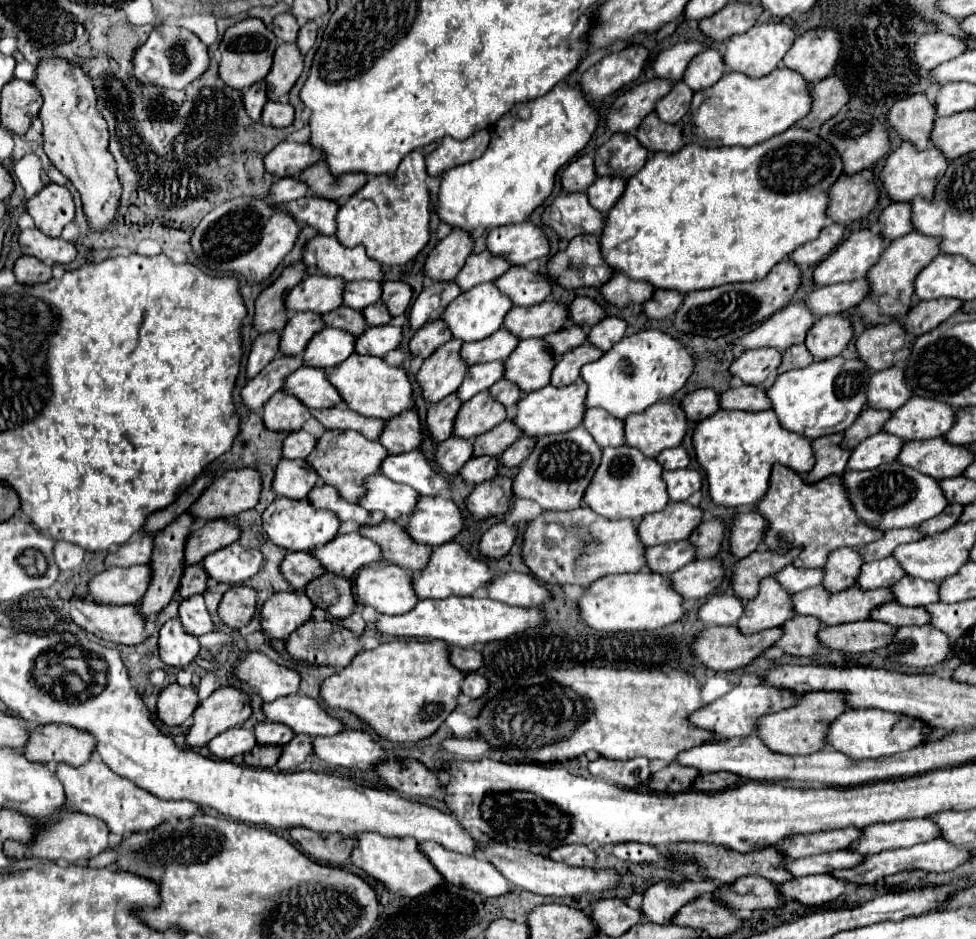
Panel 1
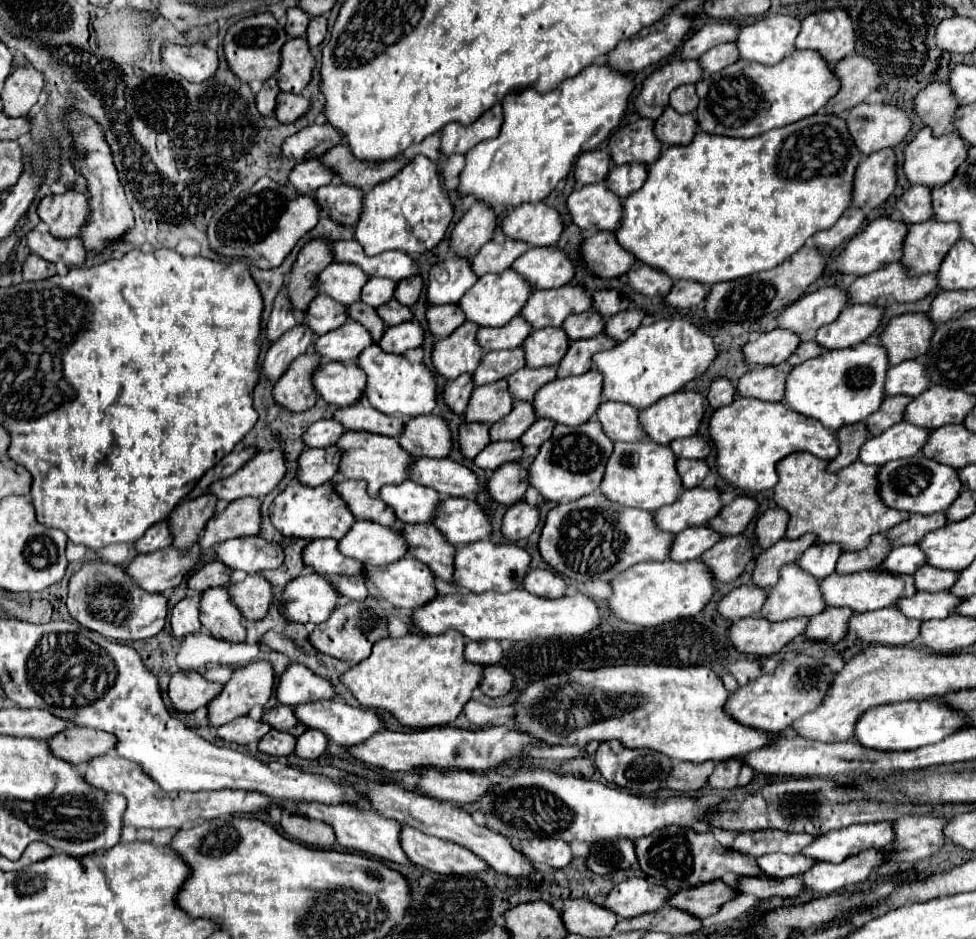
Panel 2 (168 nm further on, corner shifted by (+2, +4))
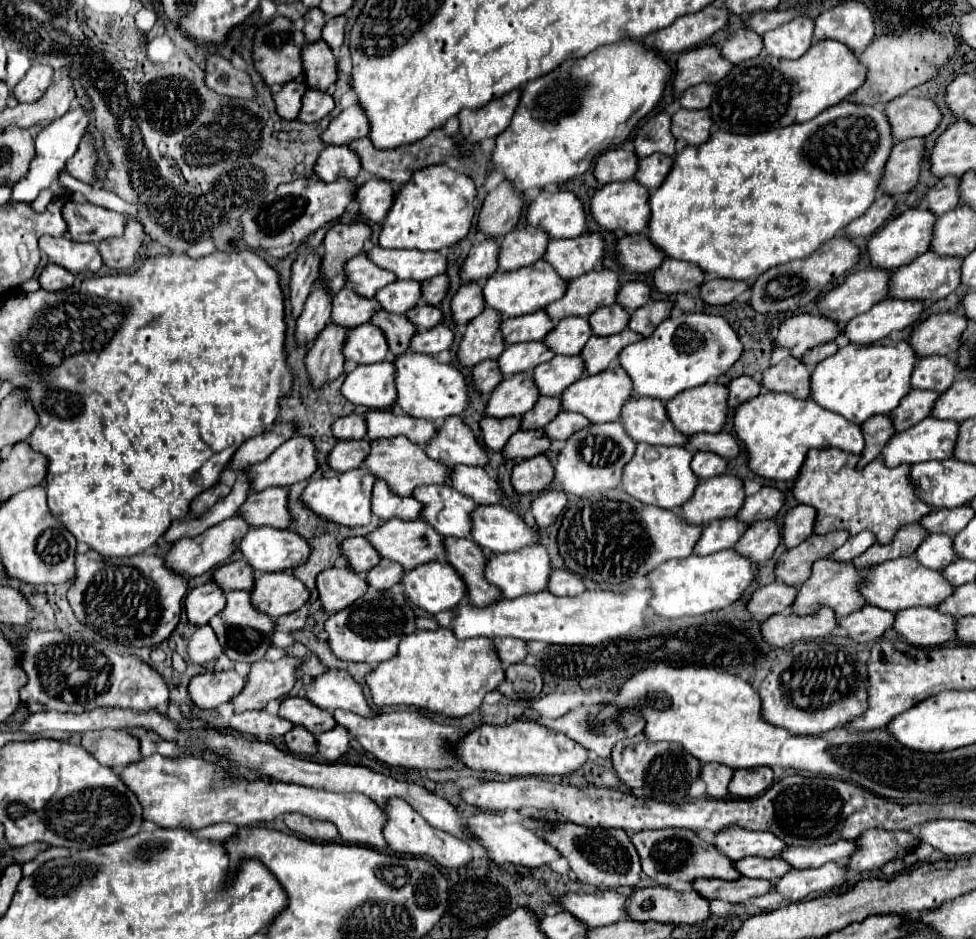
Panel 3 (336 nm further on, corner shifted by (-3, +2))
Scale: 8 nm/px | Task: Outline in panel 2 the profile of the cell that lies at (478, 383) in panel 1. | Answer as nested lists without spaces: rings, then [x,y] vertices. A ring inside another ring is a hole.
[[[513,348],[513,350],[497,350],[497,352],[487,352],[479,364],[479,368],[473,372],[473,382],[475,386],[491,384],[501,378],[511,376],[513,372],[521,370],[525,366],[525,350]]]

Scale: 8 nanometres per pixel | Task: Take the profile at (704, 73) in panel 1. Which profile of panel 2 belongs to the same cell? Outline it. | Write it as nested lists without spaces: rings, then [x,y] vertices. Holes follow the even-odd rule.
[[[727,42],[727,44],[721,44],[721,46],[715,46],[711,50],[707,50],[699,62],[703,66],[705,72],[719,72],[723,70],[725,66],[737,62],[741,56],[737,52],[737,44],[735,42]]]

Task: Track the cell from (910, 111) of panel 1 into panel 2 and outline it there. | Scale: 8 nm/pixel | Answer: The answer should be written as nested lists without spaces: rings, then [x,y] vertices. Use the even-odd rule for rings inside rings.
[[[933,82],[915,98],[917,114],[929,128],[933,128],[935,136],[943,136],[951,130],[957,108],[959,104],[947,82]]]

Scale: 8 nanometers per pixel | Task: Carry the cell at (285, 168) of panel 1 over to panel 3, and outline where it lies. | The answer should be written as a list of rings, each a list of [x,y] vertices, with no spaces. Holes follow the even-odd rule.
[[[358,104],[346,108],[340,112],[330,126],[322,132],[320,140],[326,146],[348,146],[352,140],[368,136],[368,126],[366,126],[366,116],[362,110],[358,110]]]

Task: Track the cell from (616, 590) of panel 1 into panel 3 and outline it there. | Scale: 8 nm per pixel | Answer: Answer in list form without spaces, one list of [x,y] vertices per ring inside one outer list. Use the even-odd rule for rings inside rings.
[[[720,550],[718,554],[710,556],[692,554],[682,560],[668,560],[646,576],[652,590],[650,608],[662,618],[700,616],[712,610],[726,608],[734,604],[752,584],[756,570],[758,570],[756,564],[742,558],[734,550]]]

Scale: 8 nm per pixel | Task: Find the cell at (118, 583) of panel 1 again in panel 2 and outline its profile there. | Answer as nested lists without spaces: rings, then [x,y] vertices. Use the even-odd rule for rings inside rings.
[[[197,542],[189,550],[175,546],[163,548],[151,554],[139,554],[129,566],[127,574],[147,592],[165,592],[181,584],[183,576],[189,574],[203,556]]]

